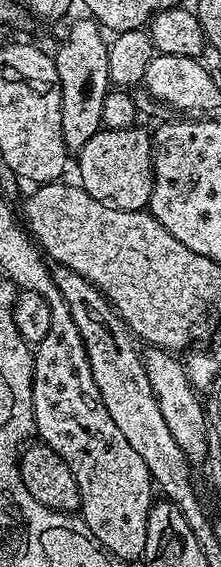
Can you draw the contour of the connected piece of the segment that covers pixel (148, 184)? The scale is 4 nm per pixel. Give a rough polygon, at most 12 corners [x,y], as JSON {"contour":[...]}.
{"contour":[[101,128],[78,151],[79,184],[119,209],[152,194],[154,141]]}

